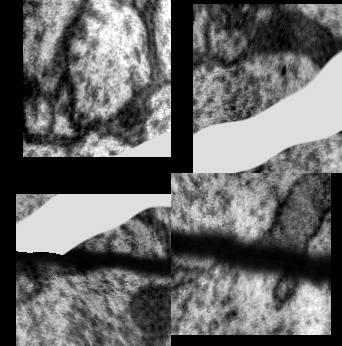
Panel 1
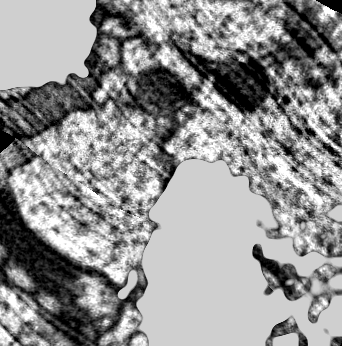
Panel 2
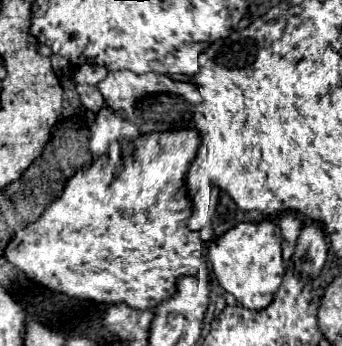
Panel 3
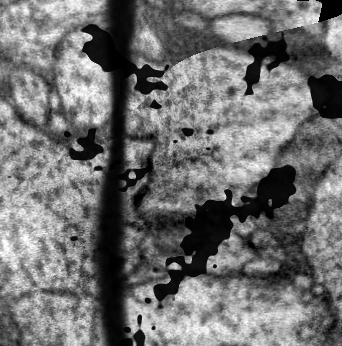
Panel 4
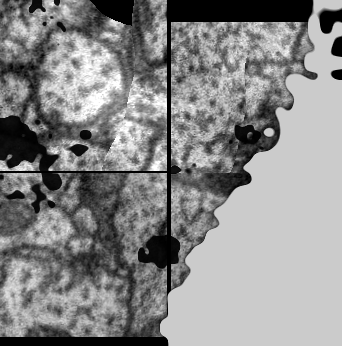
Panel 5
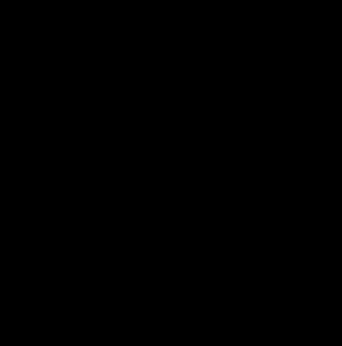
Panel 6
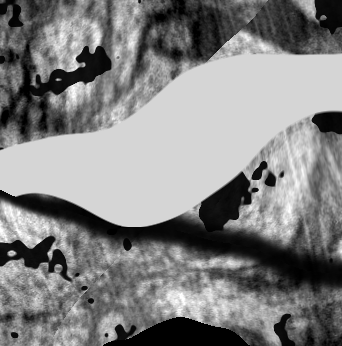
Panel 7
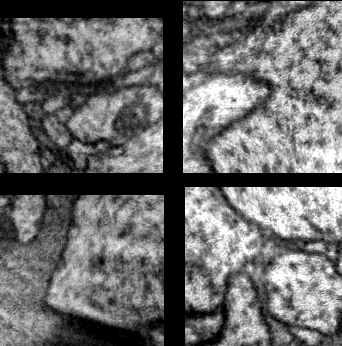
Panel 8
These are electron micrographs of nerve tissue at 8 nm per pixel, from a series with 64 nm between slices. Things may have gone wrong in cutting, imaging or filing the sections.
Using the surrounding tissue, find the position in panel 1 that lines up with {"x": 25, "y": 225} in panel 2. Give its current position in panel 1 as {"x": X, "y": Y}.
{"x": 286, "y": 51}

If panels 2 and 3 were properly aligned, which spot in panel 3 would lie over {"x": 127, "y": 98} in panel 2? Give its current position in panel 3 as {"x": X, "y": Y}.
{"x": 128, "y": 134}

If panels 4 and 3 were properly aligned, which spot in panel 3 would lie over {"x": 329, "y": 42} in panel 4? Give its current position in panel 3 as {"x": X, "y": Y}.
{"x": 11, "y": 307}

